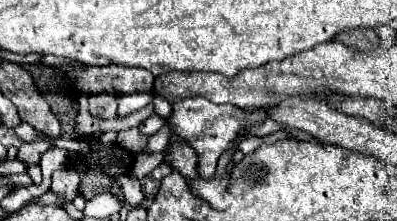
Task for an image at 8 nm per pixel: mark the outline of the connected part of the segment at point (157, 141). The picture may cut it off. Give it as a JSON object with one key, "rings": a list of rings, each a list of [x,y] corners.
{"rings":[[[164,123],[164,127],[162,127],[158,133],[154,133],[150,139],[148,139],[146,151],[150,151],[150,153],[156,153],[156,151],[162,151],[162,149],[166,149],[166,145],[168,145],[168,143],[170,143],[170,139],[172,139],[172,135],[174,135],[174,129],[172,129],[172,125],[170,125],[170,123]]]}

